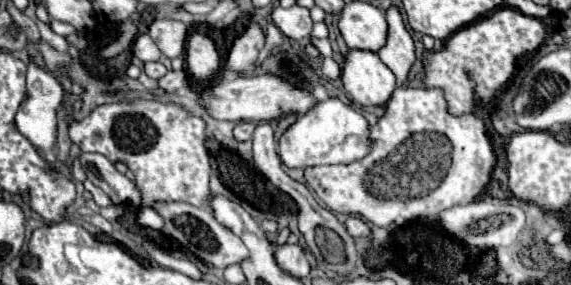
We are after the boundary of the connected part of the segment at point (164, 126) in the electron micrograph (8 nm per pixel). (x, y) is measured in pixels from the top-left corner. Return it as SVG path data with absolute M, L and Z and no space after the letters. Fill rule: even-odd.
M135 98L97 106L87 118L69 126L69 136L81 152L99 152L111 162L125 162L135 174L147 206L155 200L187 200L209 210L212 167L205 148L205 128L207 124L199 116L179 104Z

